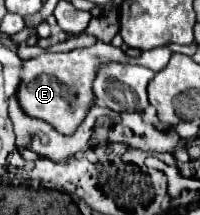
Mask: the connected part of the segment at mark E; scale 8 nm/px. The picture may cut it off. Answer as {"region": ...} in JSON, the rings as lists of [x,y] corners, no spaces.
{"region":[[[97,42],[91,48],[81,48],[81,50],[71,50],[67,54],[41,54],[33,60],[27,60],[23,80],[19,84],[19,102],[23,110],[29,116],[47,120],[51,126],[55,126],[61,134],[71,134],[81,120],[85,118],[89,106],[93,104],[93,90],[91,82],[95,76],[95,70],[101,62],[107,60],[119,60],[119,62],[133,62],[133,64],[143,64],[149,66],[153,72],[159,72],[161,68],[167,66],[171,56],[171,50],[167,46],[153,48],[143,52],[139,58],[127,58],[121,48],[105,42]]]}

